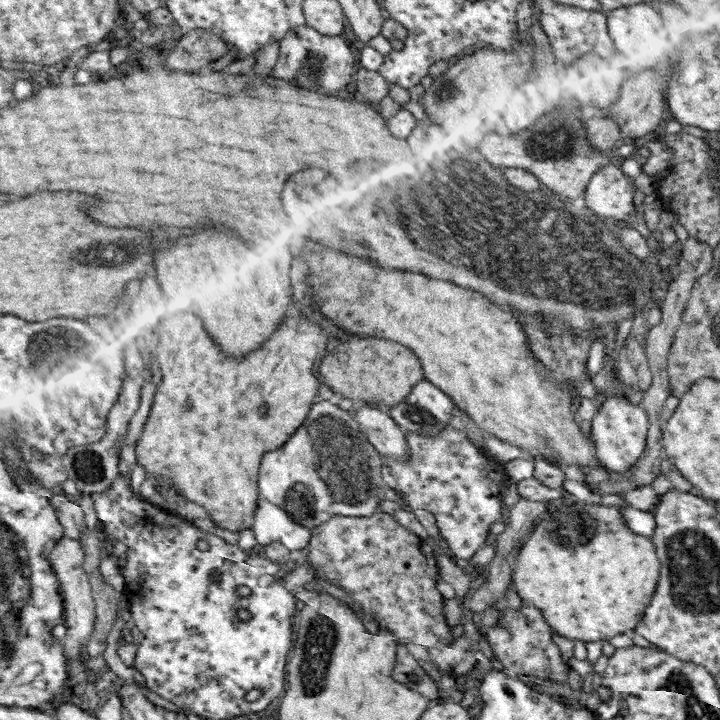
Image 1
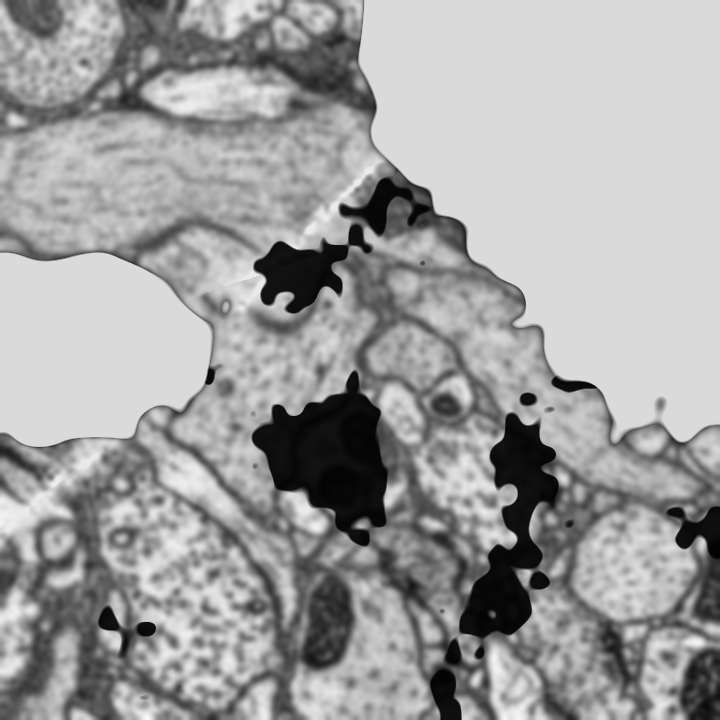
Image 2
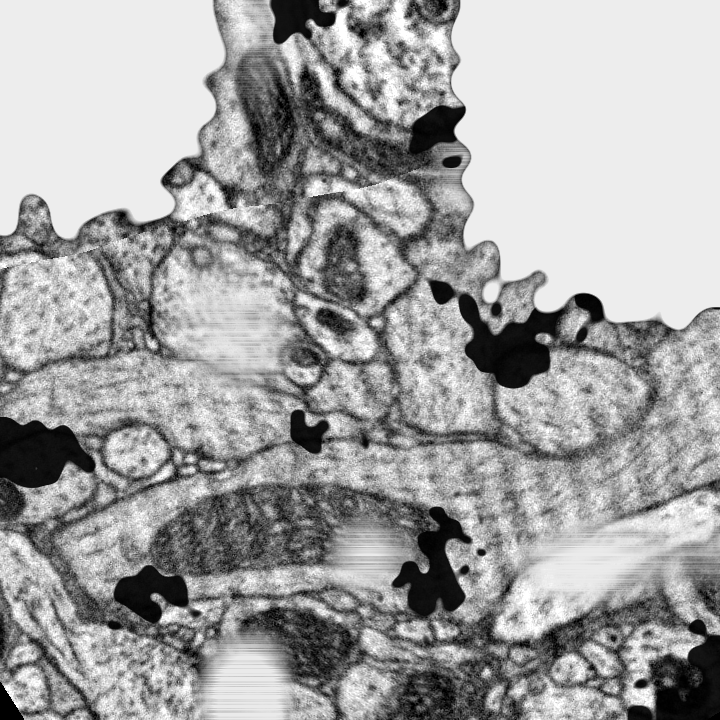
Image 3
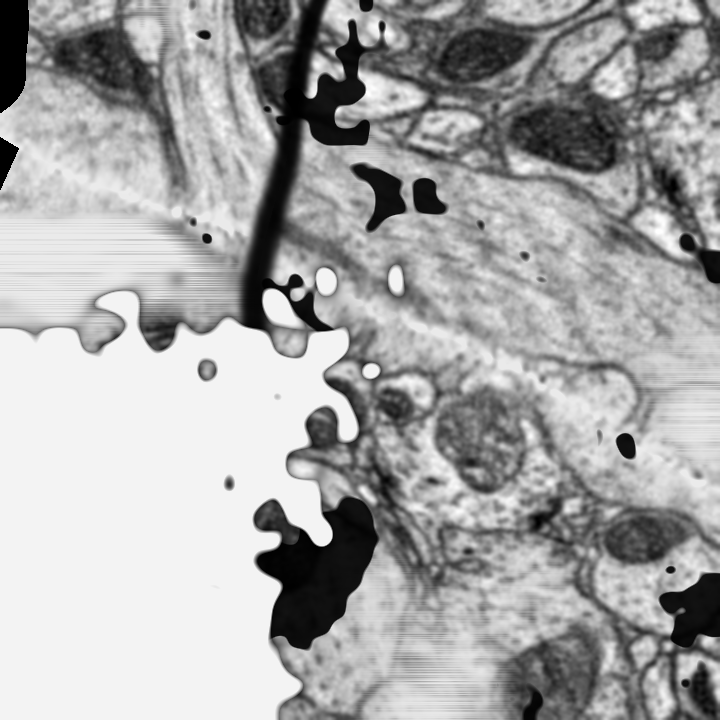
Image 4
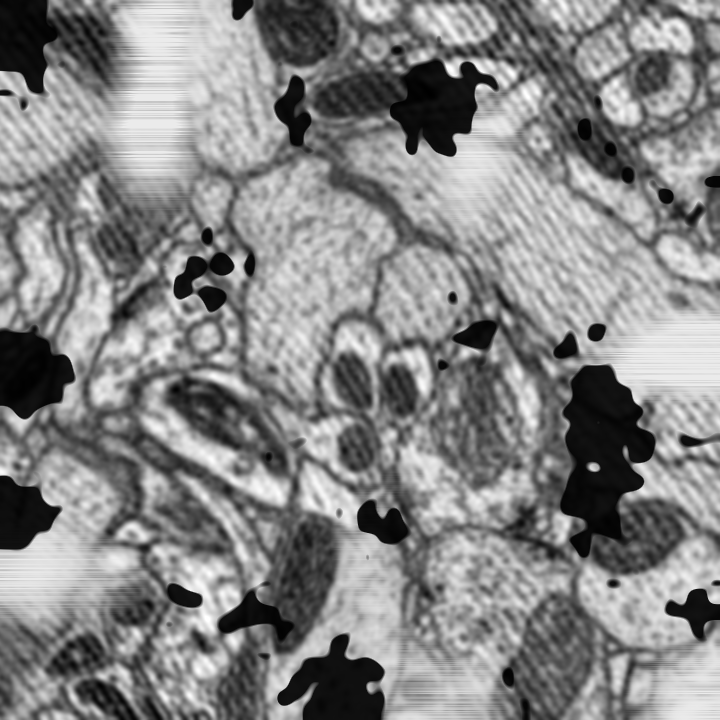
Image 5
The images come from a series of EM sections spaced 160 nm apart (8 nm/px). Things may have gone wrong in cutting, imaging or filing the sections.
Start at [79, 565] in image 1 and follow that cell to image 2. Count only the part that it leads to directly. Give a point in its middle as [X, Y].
[58, 543]

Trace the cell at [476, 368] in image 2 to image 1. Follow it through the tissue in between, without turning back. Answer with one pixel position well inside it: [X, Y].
[478, 353]

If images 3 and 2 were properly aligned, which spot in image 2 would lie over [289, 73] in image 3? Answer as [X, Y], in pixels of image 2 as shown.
[300, 617]

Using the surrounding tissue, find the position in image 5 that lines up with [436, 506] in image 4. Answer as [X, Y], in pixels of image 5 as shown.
[431, 518]

